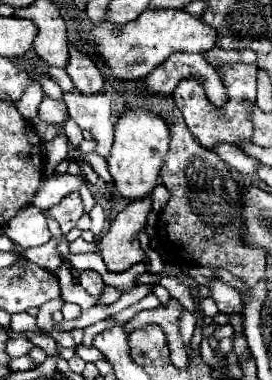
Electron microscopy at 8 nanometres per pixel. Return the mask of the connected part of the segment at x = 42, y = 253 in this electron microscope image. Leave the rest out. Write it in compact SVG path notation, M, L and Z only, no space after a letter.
M51 239L51 241L47 241L45 245L27 249L27 251L23 253L23 257L25 257L25 259L31 259L33 263L37 263L39 267L43 267L43 269L47 269L47 271L51 271L51 273L57 273L59 267L63 265L57 239Z

